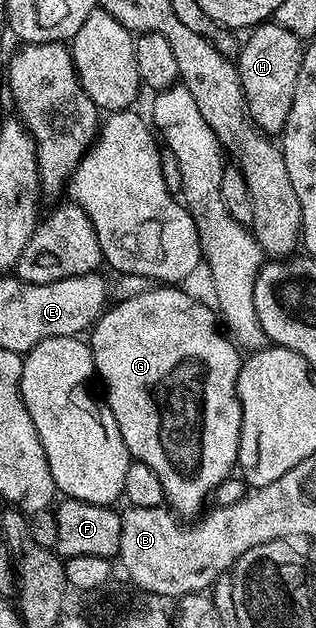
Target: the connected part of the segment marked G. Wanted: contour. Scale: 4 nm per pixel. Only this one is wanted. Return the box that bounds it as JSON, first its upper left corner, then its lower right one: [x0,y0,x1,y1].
[88,287,244,519]

